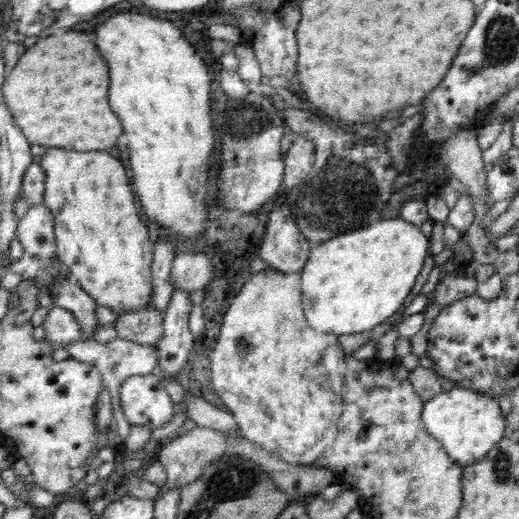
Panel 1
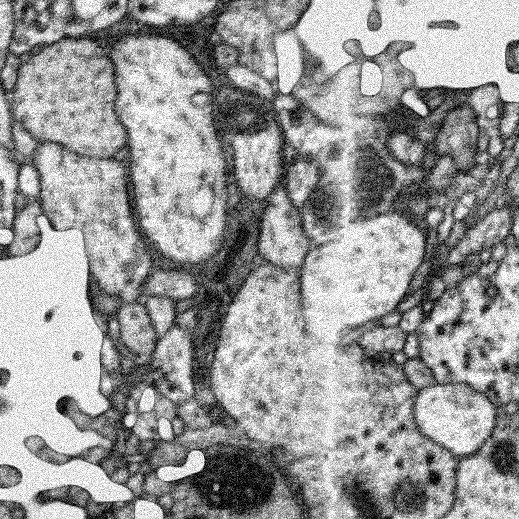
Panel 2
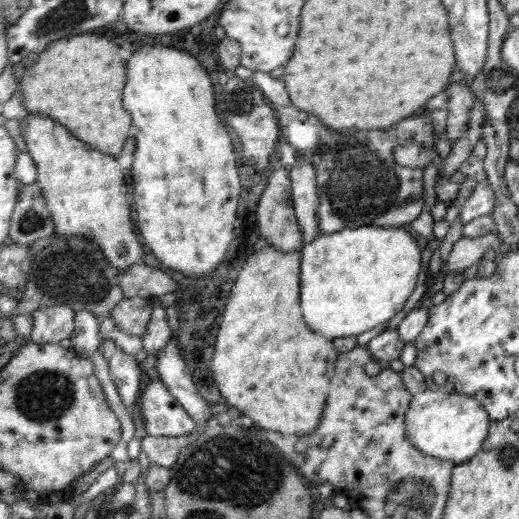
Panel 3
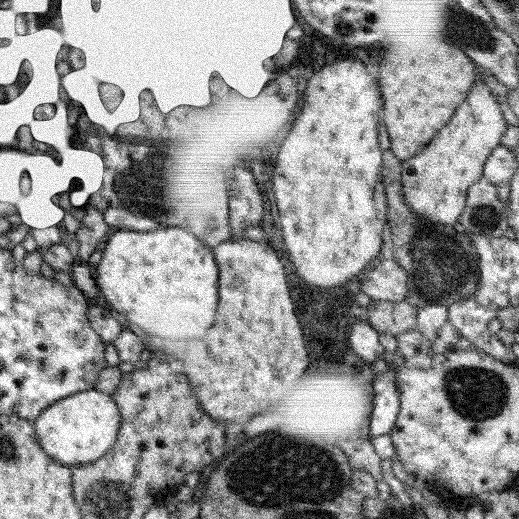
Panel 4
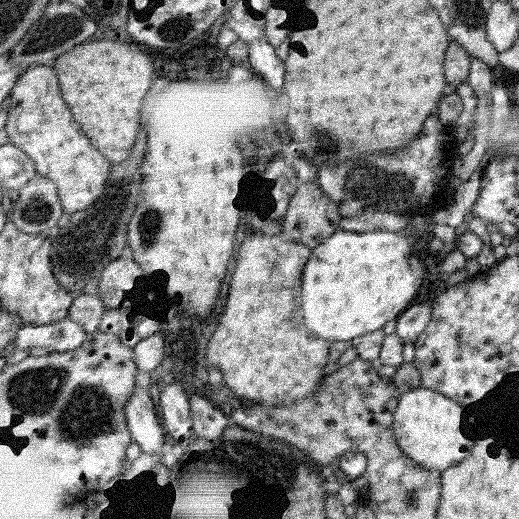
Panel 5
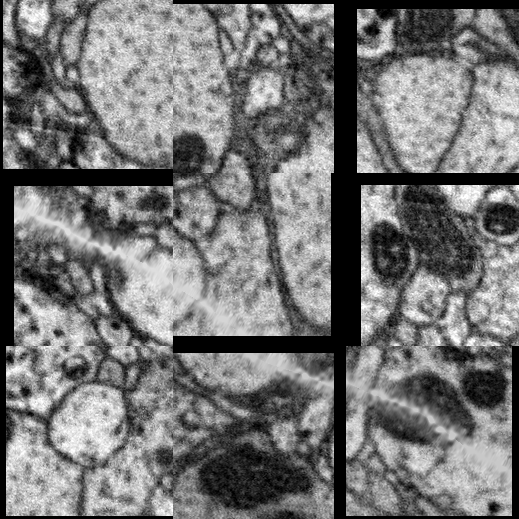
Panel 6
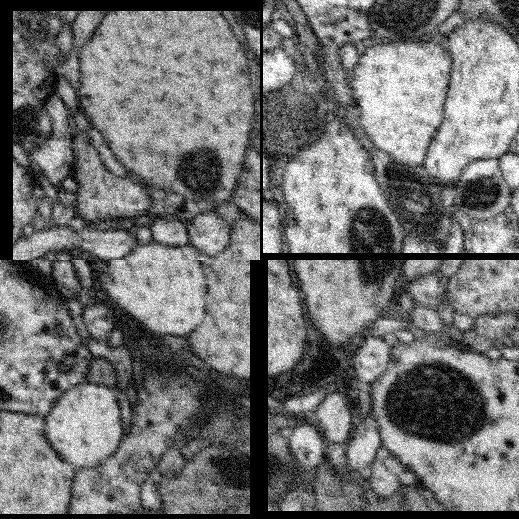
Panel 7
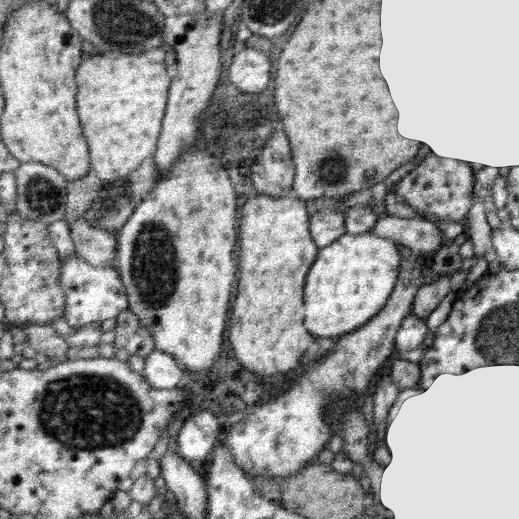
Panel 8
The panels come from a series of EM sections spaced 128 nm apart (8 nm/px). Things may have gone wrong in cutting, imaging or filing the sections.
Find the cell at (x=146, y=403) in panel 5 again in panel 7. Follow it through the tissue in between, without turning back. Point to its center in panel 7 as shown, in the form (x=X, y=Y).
(x=361, y=451)

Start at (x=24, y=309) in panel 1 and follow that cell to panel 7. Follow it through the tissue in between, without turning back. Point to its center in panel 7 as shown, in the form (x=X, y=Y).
(x=477, y=431)

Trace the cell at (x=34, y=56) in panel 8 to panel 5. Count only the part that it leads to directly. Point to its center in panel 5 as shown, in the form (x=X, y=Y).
(x=38, y=121)

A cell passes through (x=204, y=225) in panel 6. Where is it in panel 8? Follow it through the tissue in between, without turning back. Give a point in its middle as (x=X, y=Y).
(x=328, y=226)

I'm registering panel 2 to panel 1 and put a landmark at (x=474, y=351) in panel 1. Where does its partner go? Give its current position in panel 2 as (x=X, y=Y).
(x=474, y=345)

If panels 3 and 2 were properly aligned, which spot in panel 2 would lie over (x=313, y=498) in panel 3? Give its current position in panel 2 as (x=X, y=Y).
(x=316, y=504)

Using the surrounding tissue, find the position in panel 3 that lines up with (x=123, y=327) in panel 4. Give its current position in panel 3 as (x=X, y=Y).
(x=395, y=327)

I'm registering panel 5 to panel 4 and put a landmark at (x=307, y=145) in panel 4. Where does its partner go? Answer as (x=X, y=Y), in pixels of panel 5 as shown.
(x=211, y=145)

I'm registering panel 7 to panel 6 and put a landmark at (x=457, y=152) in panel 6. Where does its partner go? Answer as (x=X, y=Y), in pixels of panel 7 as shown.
(x=443, y=133)

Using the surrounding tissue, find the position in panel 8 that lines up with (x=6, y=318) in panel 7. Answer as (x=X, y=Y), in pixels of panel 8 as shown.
(x=502, y=324)

